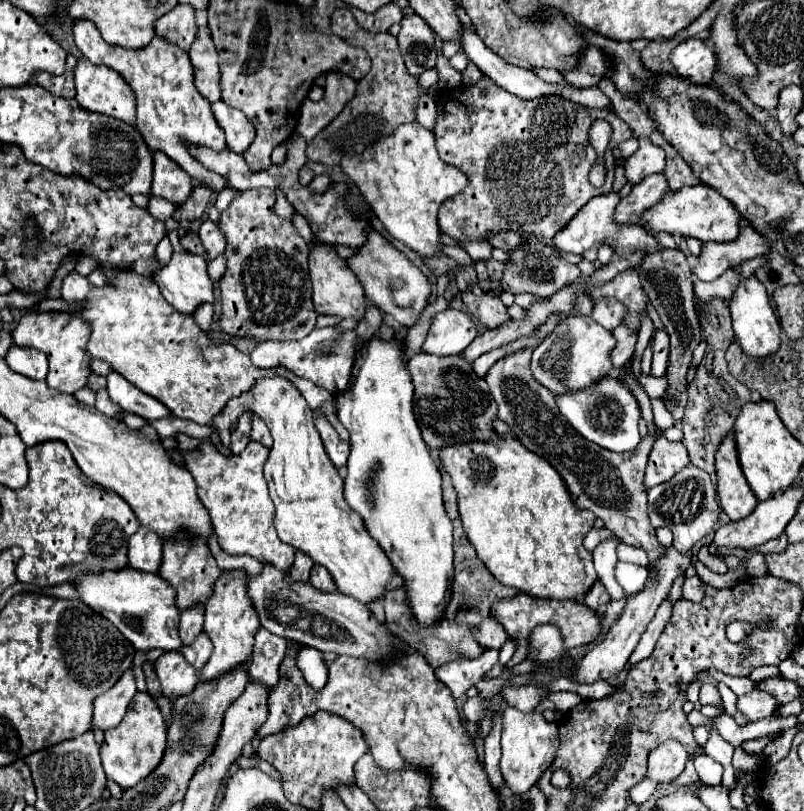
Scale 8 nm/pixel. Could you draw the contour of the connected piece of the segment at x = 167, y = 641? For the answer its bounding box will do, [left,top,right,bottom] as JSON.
[74,567,182,651]

